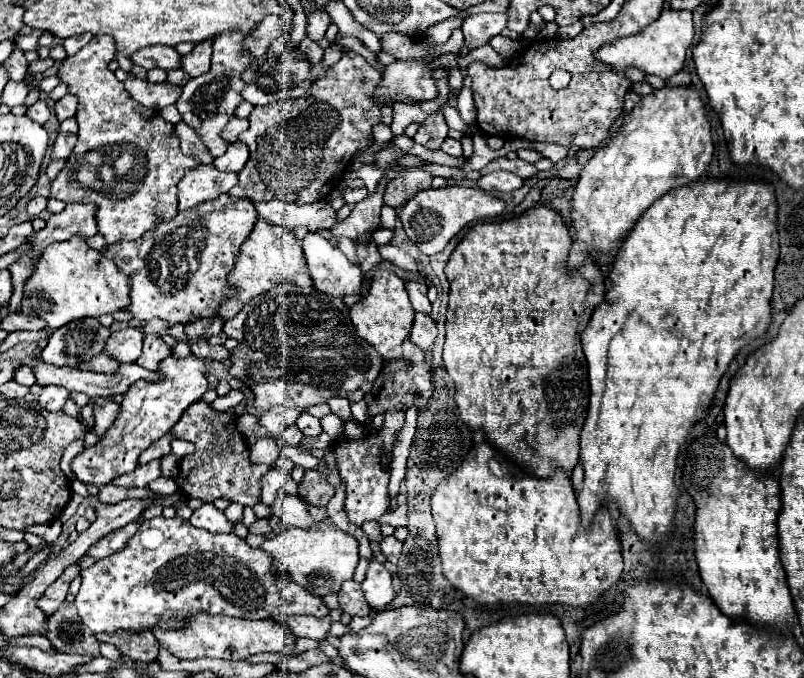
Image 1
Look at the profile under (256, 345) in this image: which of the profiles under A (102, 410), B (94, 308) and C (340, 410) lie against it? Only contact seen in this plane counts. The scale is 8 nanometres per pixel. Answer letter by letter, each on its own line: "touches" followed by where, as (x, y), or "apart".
A: apart
B: apart
C: touches (339, 397)

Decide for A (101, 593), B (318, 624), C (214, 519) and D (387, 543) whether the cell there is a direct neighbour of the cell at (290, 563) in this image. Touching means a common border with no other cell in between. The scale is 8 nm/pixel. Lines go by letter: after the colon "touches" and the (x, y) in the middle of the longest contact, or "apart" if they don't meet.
A: touches (288, 577)
B: apart
C: apart
D: apart

